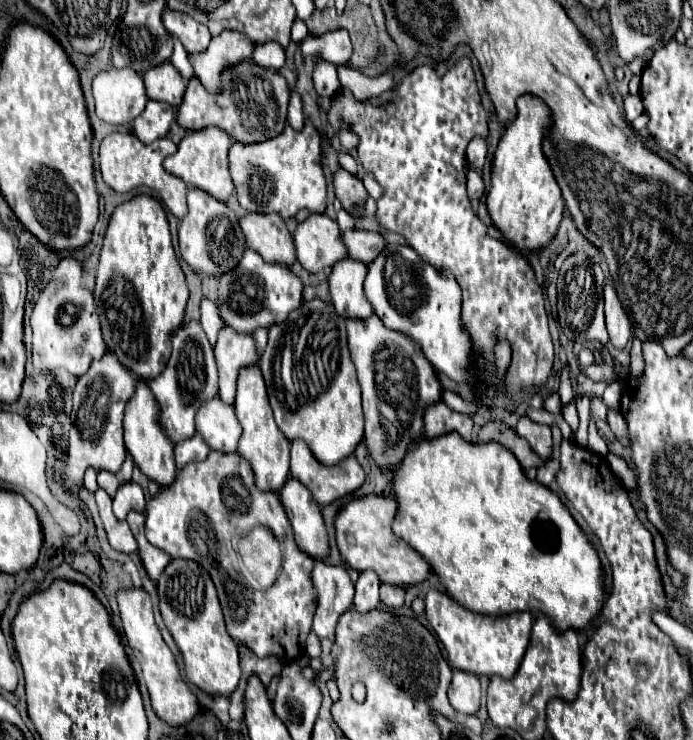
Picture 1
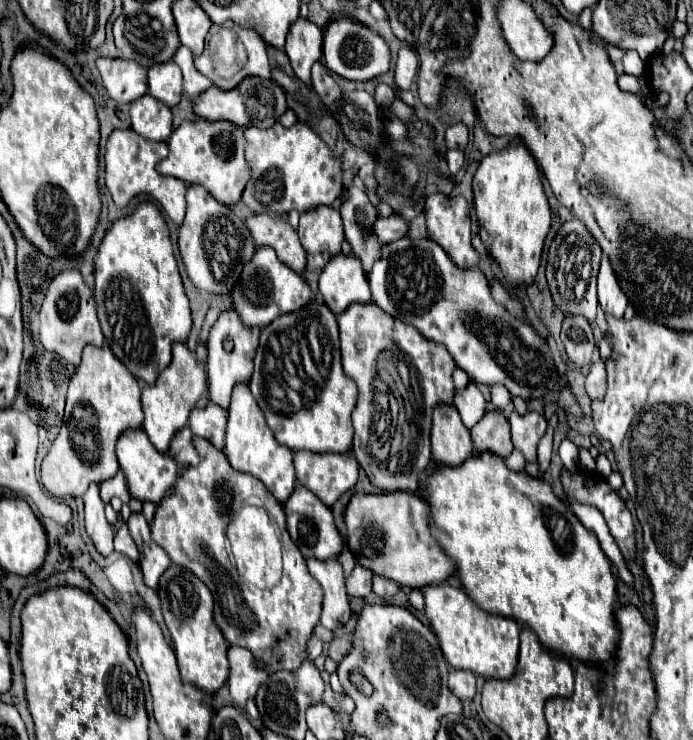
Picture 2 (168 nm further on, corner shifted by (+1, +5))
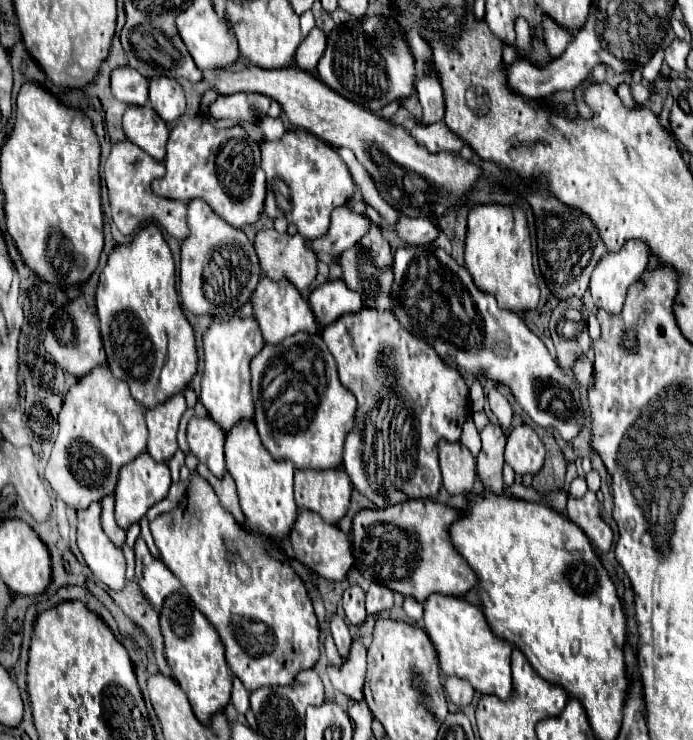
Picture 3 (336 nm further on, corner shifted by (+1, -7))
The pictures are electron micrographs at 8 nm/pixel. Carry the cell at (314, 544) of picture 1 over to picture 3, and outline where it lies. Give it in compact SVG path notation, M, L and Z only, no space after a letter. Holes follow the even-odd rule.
M301 510L297 514L297 520L289 532L289 542L293 548L293 554L299 562L307 564L307 568L311 568L313 572L317 572L319 576L327 578L327 580L343 580L349 572L349 568L353 566L353 554L351 554L351 542L349 538L333 524L323 522L321 516L317 516L317 512L311 510Z

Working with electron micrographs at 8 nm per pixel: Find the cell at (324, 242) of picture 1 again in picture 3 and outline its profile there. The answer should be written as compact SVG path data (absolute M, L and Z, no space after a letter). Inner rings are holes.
M347 206L335 208L331 214L331 226L327 234L319 240L307 240L307 248L311 248L315 254L331 254L331 256L341 256L345 248L351 248L361 240L365 234L365 218L357 212L353 212Z

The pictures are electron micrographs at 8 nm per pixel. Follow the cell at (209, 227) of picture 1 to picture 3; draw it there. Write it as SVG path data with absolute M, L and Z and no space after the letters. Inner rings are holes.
M191 200L187 206L189 236L181 242L181 282L179 294L183 306L191 314L211 314L233 318L249 300L253 286L261 278L261 266L251 240L243 230L221 220L203 200Z

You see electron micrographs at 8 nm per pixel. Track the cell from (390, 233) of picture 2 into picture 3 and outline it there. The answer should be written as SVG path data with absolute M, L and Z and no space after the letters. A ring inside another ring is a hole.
M401 216L395 224L395 232L407 246L431 244L437 238L437 228L429 218Z

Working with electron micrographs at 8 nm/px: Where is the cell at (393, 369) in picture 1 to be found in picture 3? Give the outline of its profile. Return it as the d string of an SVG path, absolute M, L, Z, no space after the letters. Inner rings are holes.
M363 308L357 314L345 314L333 324L325 326L325 344L337 362L341 384L357 396L357 416L353 430L345 440L345 472L353 486L369 498L377 508L387 508L403 500L437 498L441 488L441 472L437 464L437 442L441 438L455 442L461 436L465 422L465 406L469 402L469 390L463 376L443 364L433 346L425 340L399 328L393 314L387 310Z

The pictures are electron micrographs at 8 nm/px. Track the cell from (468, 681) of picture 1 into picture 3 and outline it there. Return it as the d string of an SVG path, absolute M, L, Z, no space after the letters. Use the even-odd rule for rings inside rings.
M447 678L445 680L445 692L451 698L451 702L455 702L457 706L467 706L473 698L473 686L467 680L461 678Z

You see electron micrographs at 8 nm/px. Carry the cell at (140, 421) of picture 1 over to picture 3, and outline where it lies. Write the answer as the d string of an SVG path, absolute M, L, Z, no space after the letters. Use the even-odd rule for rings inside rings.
M147 452L139 454L133 462L125 464L121 470L119 470L119 482L117 482L117 488L115 488L115 518L117 518L117 524L121 524L121 528L129 528L131 524L139 522L147 510L161 502L167 492L169 492L169 486L171 486L171 474L169 474L169 466L167 464L157 464Z

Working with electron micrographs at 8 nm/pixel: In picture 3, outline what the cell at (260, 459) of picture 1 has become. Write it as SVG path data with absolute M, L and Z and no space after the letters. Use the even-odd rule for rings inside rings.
M245 418L239 420L227 432L225 460L227 460L227 470L235 480L237 496L239 496L247 526L265 536L277 536L277 540L283 540L293 528L293 522L299 512L293 498L295 466L289 464L289 460L273 460L273 456L269 456L269 452L261 444L261 438L253 420L245 420Z

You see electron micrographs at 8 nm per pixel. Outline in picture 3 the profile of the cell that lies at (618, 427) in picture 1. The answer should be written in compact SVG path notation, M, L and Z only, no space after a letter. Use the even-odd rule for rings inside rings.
M583 356L581 360L577 360L577 364L575 364L575 368L573 368L573 374L575 374L575 380L577 380L583 388L587 388L587 390L593 388L593 384L595 384L595 380L593 380L595 368L593 368L593 364L589 362L589 358Z

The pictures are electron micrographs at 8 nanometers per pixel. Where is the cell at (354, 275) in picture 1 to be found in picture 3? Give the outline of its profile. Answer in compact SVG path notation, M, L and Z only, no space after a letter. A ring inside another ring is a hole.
M329 280L321 286L317 286L309 294L309 304L311 304L321 328L333 324L337 320L337 316L343 316L349 312L359 312L361 308L365 308L361 296L357 296L357 292L349 290L343 280Z

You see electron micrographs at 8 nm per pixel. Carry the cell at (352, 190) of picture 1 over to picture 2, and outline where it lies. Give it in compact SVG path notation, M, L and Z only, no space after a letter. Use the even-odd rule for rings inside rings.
M359 188L347 190L347 200L341 204L341 218L345 224L345 240L351 246L353 256L357 256L365 268L365 276L369 268L381 256L381 244L377 234L373 232L373 224L377 220L377 210L369 202L367 194Z

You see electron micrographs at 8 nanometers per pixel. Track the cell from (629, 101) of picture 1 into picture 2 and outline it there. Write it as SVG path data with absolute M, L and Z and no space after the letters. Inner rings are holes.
M621 74L617 80L619 80L619 88L625 90L625 92L637 92L637 90L639 90L639 80L637 80L637 76Z

